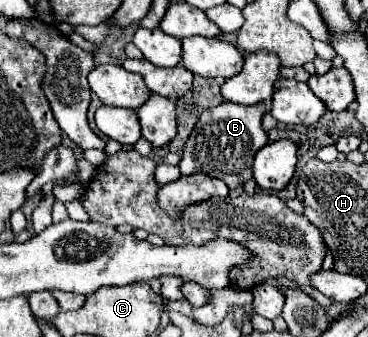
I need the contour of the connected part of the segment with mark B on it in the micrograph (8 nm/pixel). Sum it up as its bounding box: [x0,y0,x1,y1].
[179,102,269,190]

